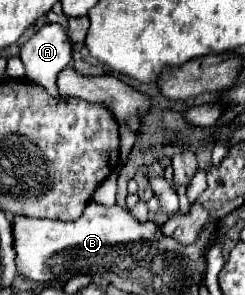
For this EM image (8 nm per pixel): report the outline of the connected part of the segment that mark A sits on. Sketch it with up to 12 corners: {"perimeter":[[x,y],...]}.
{"perimeter":[[44,24],[20,50],[26,76],[56,92],[72,60],[62,24]]}

